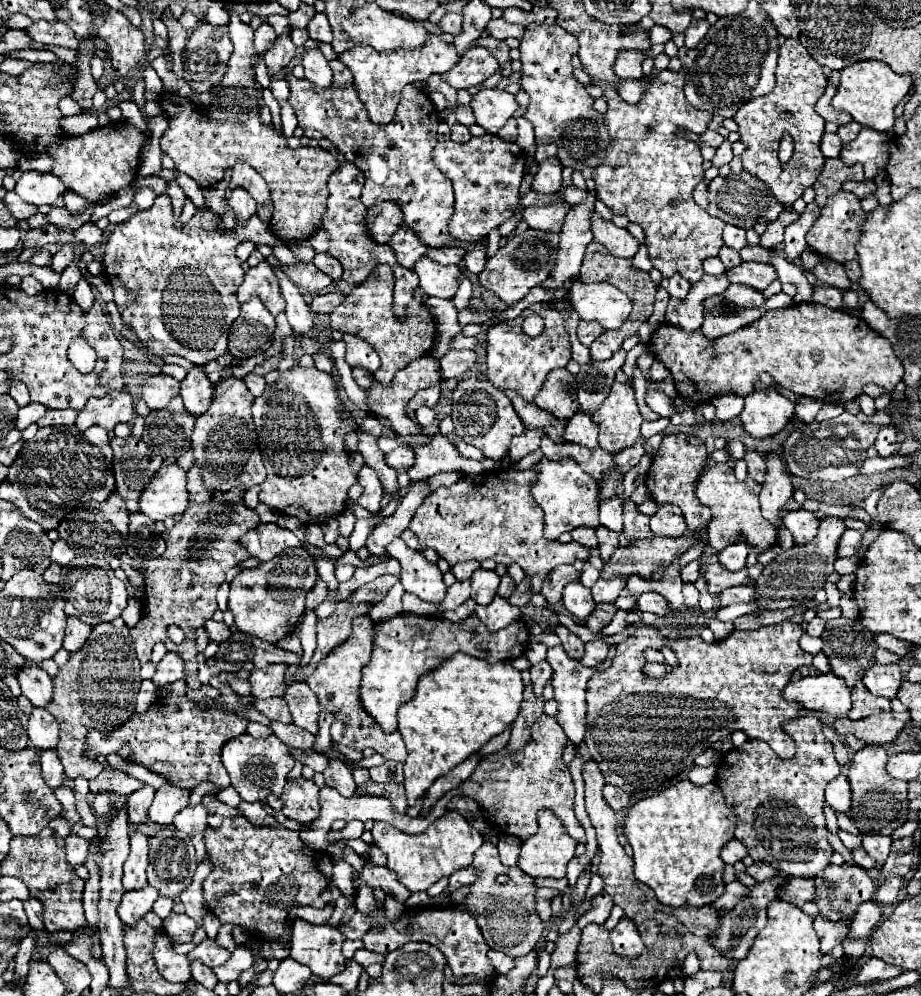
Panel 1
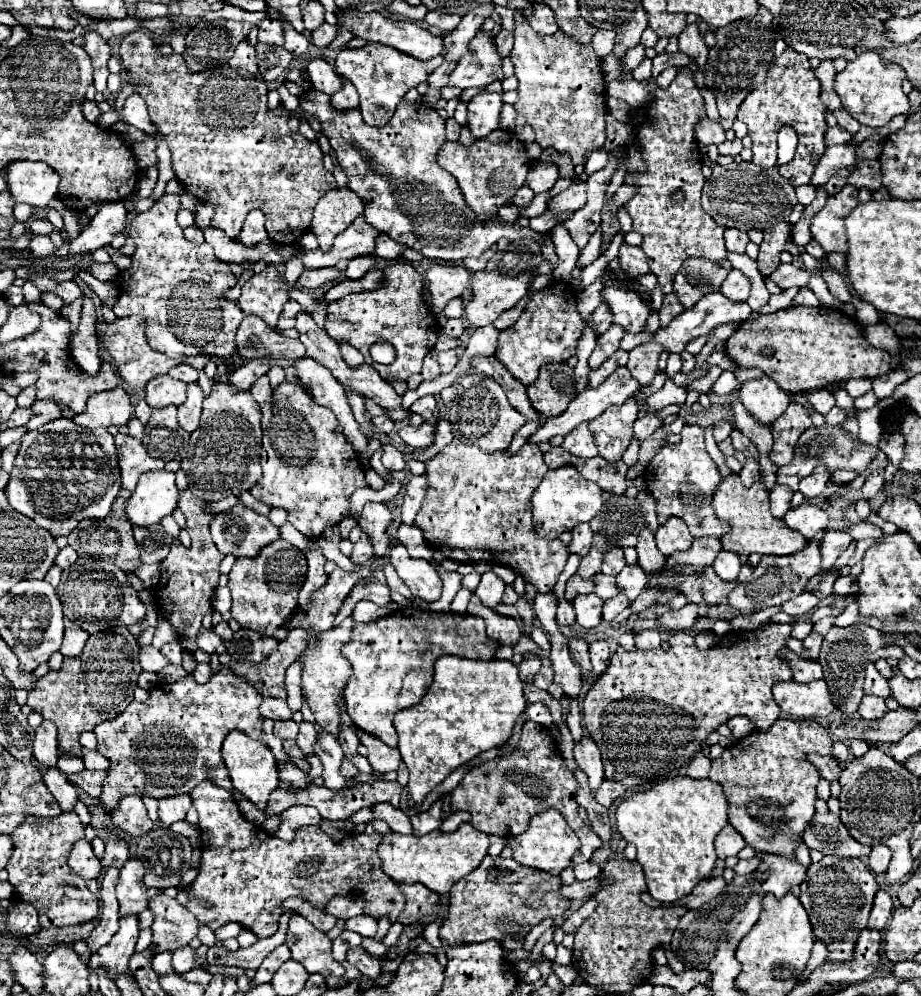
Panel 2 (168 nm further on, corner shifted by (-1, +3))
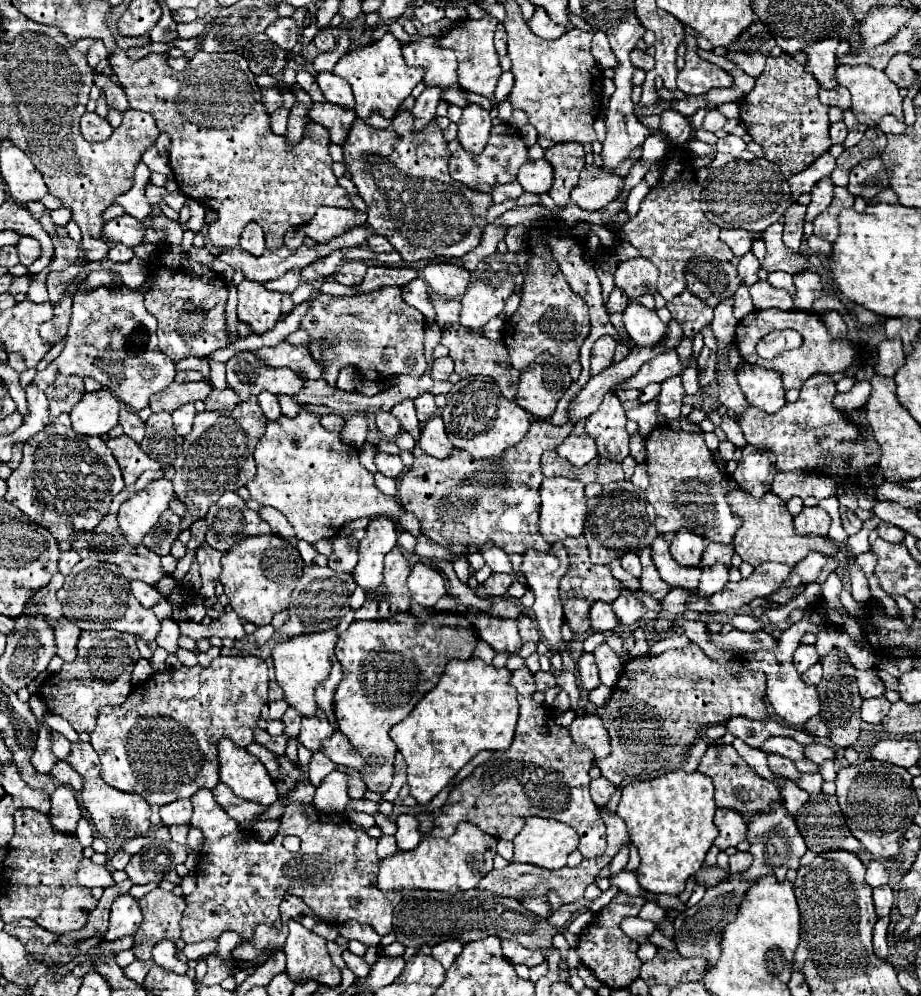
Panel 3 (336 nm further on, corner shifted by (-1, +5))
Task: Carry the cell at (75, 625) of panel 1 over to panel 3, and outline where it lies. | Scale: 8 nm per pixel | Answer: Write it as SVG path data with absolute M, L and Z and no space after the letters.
M61 618L55 626L55 646L57 646L57 656L63 658L65 662L73 662L77 656L77 640L79 640L79 626L69 620Z

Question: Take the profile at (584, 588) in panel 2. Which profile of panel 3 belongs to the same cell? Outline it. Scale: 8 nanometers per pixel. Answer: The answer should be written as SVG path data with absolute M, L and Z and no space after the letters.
M583 536L567 538L563 542L563 546L569 554L569 570L559 582L559 596L561 596L561 604L563 604L563 612L565 612L565 620L567 620L569 628L577 634L583 634L583 632L591 630L591 622L589 622L591 604L595 604L595 602L611 604L613 600L617 600L621 582L617 578L613 578L613 574L609 572L609 566L601 566L601 564L591 562Z

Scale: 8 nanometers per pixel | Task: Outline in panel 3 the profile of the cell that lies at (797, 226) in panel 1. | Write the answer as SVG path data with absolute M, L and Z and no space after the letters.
M823 178L815 184L815 188L811 190L811 204L807 206L807 222L813 222L817 214L821 214L833 200L833 188L835 184L831 182L831 178Z

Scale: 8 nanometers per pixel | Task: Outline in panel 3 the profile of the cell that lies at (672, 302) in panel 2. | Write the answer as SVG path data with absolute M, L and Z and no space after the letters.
M681 292L667 302L667 308L671 310L673 320L679 320L679 324L683 324L683 332L687 336L695 336L713 320L713 310L703 304L703 300L699 300L693 292Z

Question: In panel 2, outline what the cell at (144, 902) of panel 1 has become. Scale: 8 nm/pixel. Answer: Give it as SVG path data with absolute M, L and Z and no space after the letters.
M129 914L127 918L121 918L119 924L121 926L117 934L111 938L111 942L99 948L89 960L93 970L97 970L99 966L107 966L111 978L129 972L129 958L135 952L135 944L139 938L139 916Z

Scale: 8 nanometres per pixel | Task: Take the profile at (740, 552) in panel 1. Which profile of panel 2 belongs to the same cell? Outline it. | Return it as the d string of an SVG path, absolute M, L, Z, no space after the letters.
M721 550L713 562L713 568L721 580L731 582L731 580L737 580L737 574L741 570L741 560L735 552Z

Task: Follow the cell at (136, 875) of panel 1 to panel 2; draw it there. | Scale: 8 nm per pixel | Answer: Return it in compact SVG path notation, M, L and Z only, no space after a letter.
M129 858L119 872L117 880L117 900L119 916L139 914L147 908L147 886L143 884L145 866L139 858Z

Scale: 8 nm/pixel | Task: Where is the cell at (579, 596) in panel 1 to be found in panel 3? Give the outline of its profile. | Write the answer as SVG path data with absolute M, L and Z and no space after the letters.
M595 602L591 606L589 618L591 618L591 628L597 632L609 632L619 626L619 620L617 620L613 608L605 602Z

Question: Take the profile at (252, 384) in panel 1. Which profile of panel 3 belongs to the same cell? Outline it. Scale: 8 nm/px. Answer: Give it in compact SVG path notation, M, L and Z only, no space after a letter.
M261 392L261 394L257 396L257 400L259 400L259 406L261 406L261 410L263 410L263 414L265 414L267 420L279 420L281 408L279 408L277 396L273 396L273 394L269 394L269 392Z

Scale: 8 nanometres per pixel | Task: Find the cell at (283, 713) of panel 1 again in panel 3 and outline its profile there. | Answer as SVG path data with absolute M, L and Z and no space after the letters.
M279 700L279 702L269 702L265 708L263 708L263 712L261 712L261 718L263 720L281 720L281 716L283 716L283 712L287 710L287 702L285 700Z

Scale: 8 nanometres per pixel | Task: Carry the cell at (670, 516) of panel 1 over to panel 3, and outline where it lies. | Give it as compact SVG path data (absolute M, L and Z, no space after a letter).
M679 530L671 542L671 554L681 566L701 566L705 540L687 530Z

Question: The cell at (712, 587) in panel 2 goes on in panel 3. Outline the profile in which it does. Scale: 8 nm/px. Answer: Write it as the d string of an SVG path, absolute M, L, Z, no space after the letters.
M657 536L651 544L651 556L653 556L653 562L657 564L657 570L661 574L661 578L671 584L673 588L683 588L683 590L689 590L691 588L695 590L697 584L699 584L699 576L701 576L701 568L685 568L685 566L679 566L671 552L669 552L669 542L665 542L661 536Z

